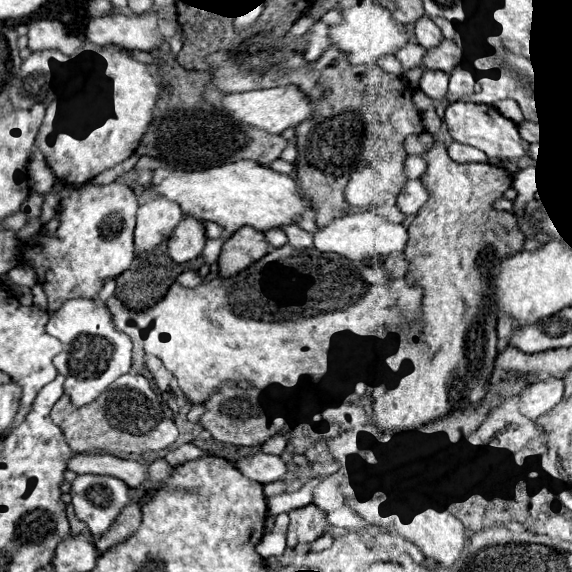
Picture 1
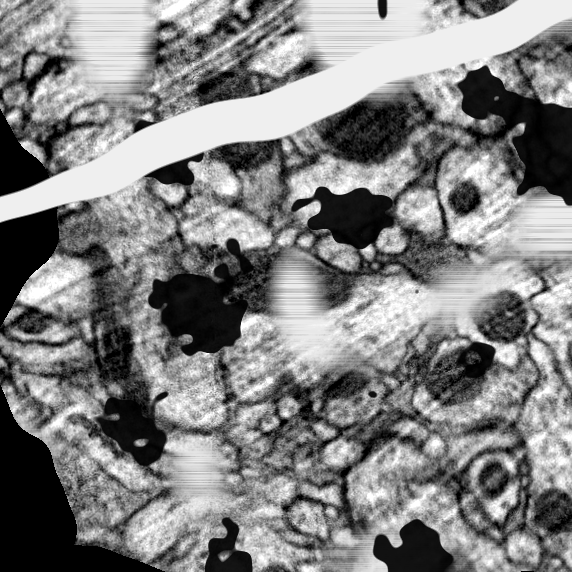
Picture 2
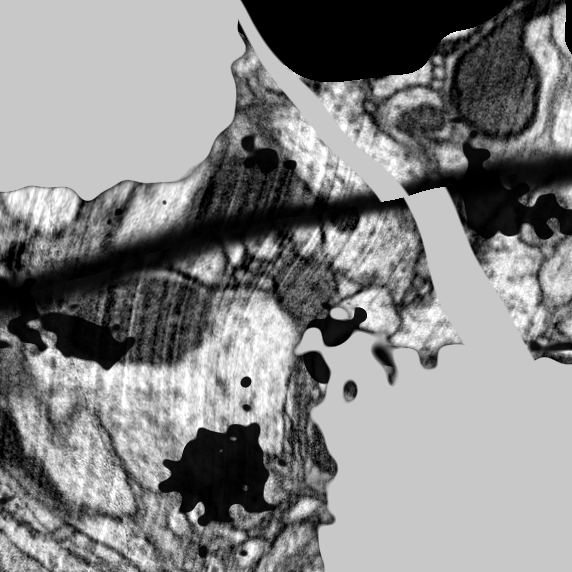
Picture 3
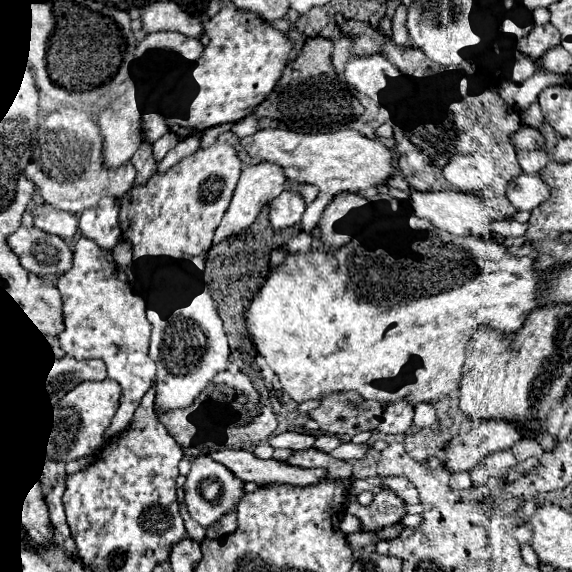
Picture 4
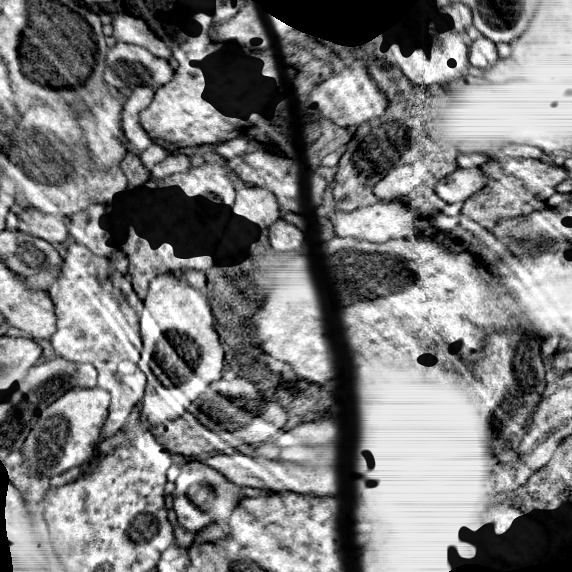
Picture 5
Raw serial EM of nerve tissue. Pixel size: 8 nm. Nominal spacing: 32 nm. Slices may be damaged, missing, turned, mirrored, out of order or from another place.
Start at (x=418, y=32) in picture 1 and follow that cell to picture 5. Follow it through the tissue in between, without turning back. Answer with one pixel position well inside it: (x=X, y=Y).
(x=482, y=54)

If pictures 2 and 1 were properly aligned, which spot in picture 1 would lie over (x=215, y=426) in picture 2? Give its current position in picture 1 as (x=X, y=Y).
(x=384, y=426)

